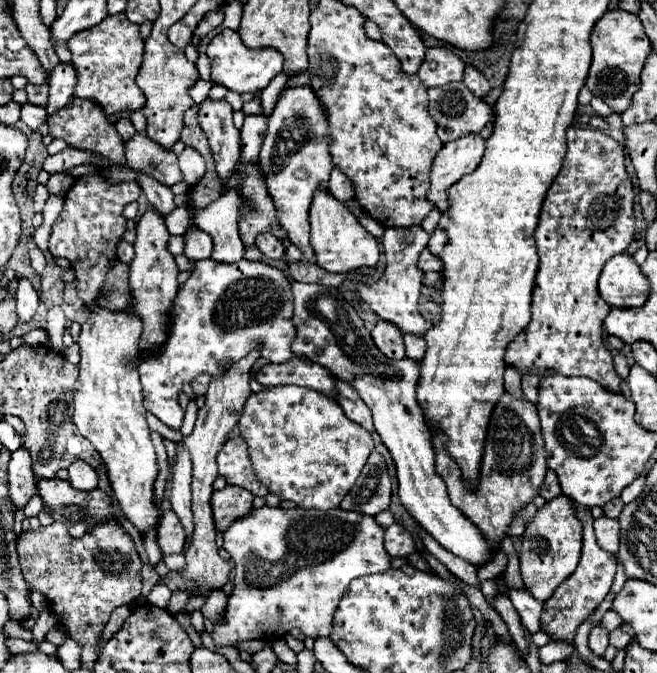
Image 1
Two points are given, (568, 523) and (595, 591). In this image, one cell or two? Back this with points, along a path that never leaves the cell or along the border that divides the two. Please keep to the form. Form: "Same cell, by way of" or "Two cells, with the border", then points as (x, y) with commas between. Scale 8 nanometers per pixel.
Two cells, with the border (546, 601), (551, 598), (556, 588), (576, 570), (576, 566), (581, 558), (583, 522), (577, 513), (577, 509), (575, 509), (575, 505)

